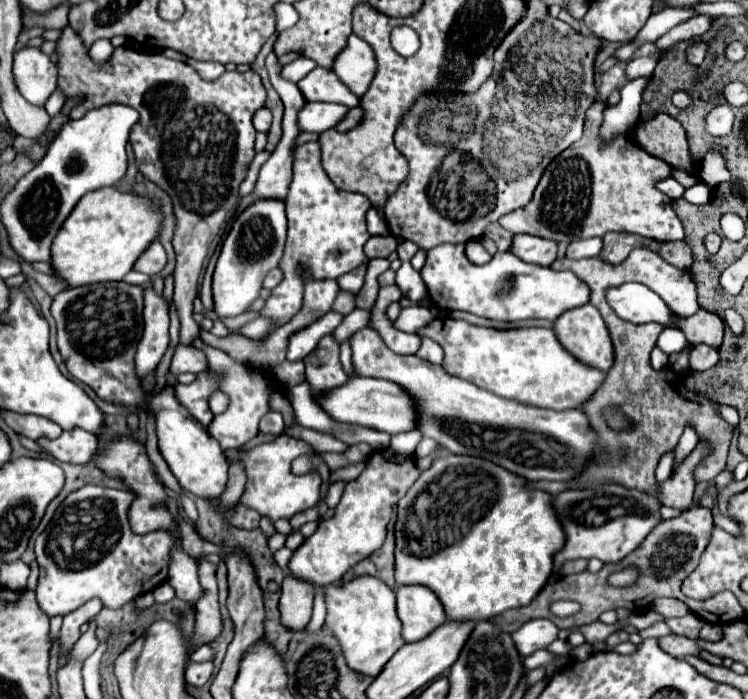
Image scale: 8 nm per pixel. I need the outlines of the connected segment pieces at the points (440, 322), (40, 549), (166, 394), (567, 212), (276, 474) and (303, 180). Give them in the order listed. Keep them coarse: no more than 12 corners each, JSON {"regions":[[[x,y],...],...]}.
{"regions":[[[435,318],[443,368],[527,406],[579,408],[605,378],[547,328]],[[83,486],[37,536],[49,618],[165,582],[175,536],[133,534],[127,490]],[[149,398],[159,452],[181,488],[219,498],[227,454],[175,400]],[[603,110],[545,170],[533,200],[499,218],[555,242],[631,232],[683,240],[671,176]],[[281,434],[239,454],[241,502],[271,522],[319,502],[321,476],[291,474],[303,440]],[[313,141],[295,149],[283,280],[259,310],[287,324],[315,280],[369,262],[363,194],[337,190]]]}

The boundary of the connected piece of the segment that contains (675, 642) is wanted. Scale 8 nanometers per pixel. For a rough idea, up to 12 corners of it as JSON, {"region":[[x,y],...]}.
{"region":[[671,634],[659,644],[673,658],[709,658],[695,640]]}

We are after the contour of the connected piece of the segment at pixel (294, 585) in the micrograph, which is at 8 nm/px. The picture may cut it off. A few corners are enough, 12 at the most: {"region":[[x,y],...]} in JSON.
{"region":[[287,574],[279,602],[283,626],[311,620],[313,584]]}

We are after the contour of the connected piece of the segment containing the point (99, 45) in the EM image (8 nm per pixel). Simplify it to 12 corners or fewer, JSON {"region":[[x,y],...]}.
{"region":[[97,40],[89,56],[95,64],[105,64],[115,48],[109,40]]}

